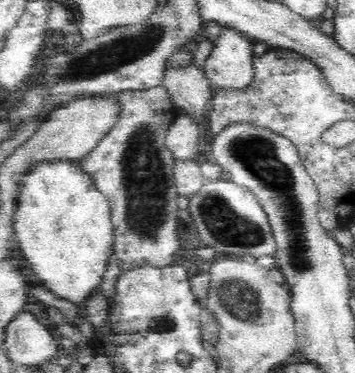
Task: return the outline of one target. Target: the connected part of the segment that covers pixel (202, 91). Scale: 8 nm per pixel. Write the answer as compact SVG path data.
M194 64L164 73L164 88L169 92L177 109L195 119L205 115L206 105L213 93L204 70Z

